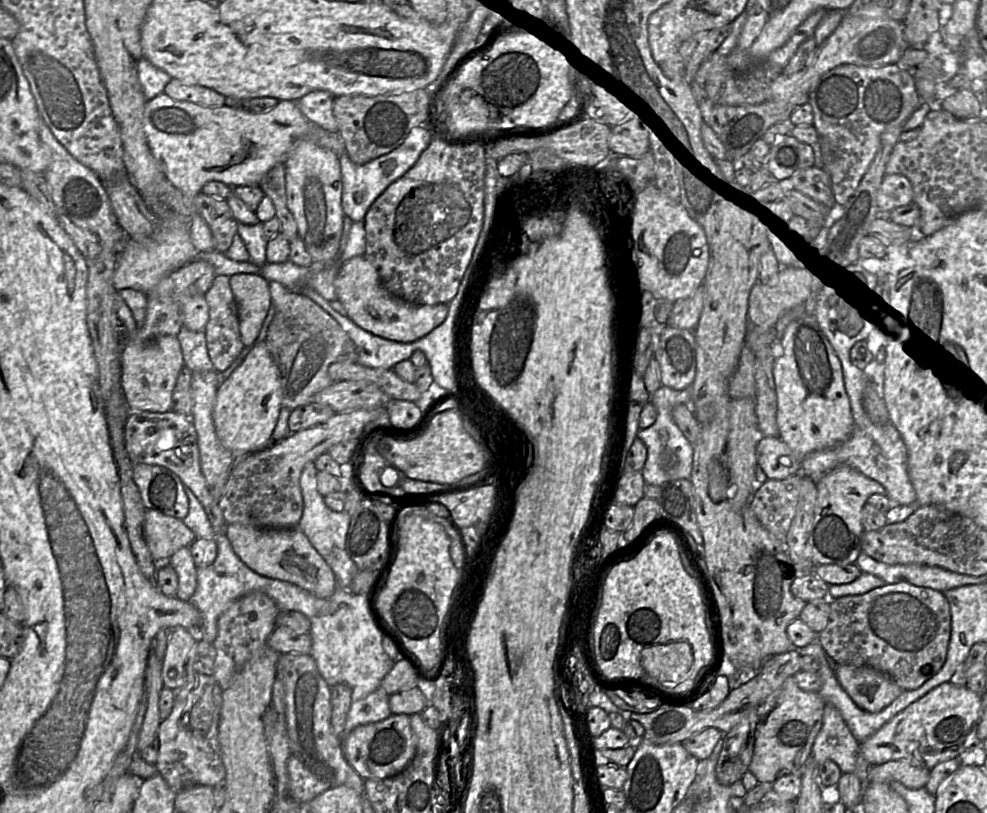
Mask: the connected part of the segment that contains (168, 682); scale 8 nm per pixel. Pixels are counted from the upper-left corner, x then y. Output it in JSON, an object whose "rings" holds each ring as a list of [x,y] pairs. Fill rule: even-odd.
{"rings":[[[182,626],[171,628],[161,670],[165,687],[174,691],[184,684],[186,660],[193,653],[196,644],[193,630]],[[171,669],[175,669],[175,677],[172,678],[168,675]]]}

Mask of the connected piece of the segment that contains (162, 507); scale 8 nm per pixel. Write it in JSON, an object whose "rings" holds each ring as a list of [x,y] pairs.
{"rings":[[[133,464],[133,479],[146,509],[155,509],[165,515],[183,520],[189,511],[189,500],[182,480],[171,470],[158,465]]]}

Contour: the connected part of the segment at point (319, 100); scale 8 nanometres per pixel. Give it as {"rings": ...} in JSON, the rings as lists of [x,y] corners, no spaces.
{"rings":[[[325,90],[312,91],[296,101],[300,111],[310,122],[331,132],[338,131],[333,114],[333,102],[336,97]]]}

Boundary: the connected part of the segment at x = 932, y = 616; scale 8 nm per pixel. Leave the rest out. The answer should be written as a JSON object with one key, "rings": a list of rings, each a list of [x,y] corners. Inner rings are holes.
{"rings":[[[901,581],[861,595],[830,599],[828,624],[818,634],[818,641],[833,663],[872,667],[889,676],[903,691],[910,691],[940,671],[950,637],[950,606],[943,593]]]}

